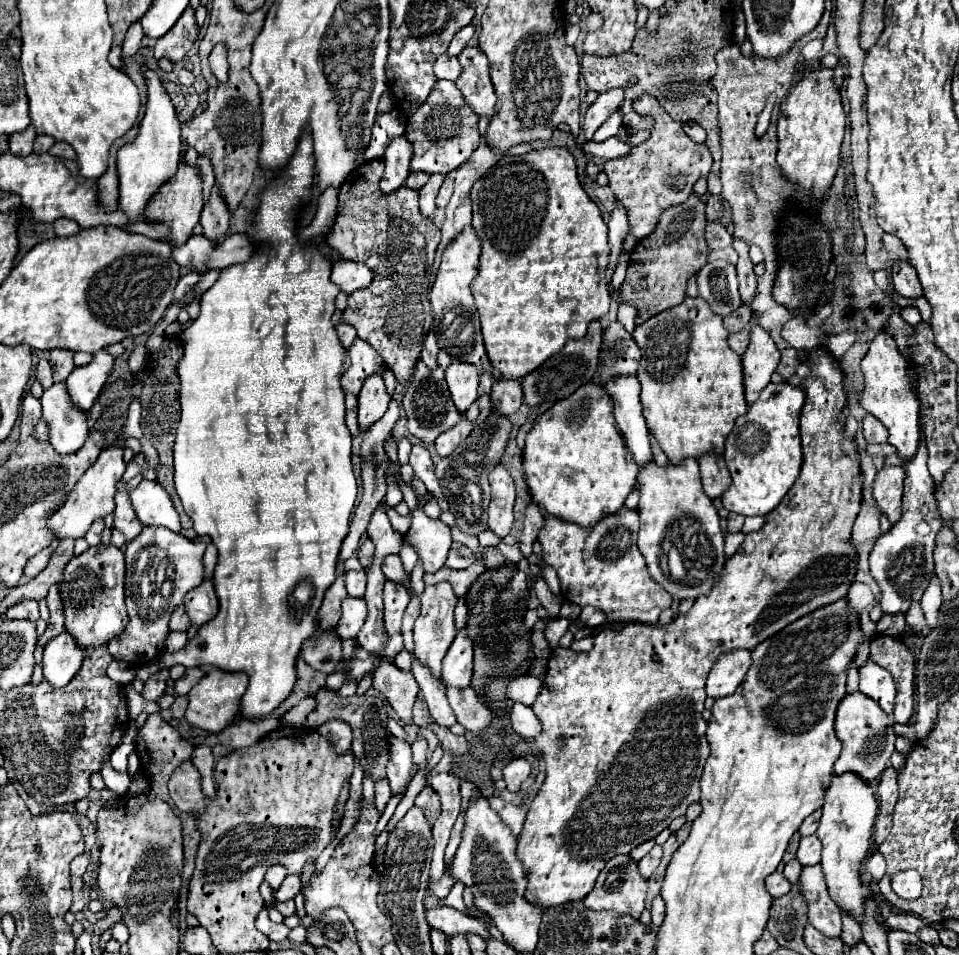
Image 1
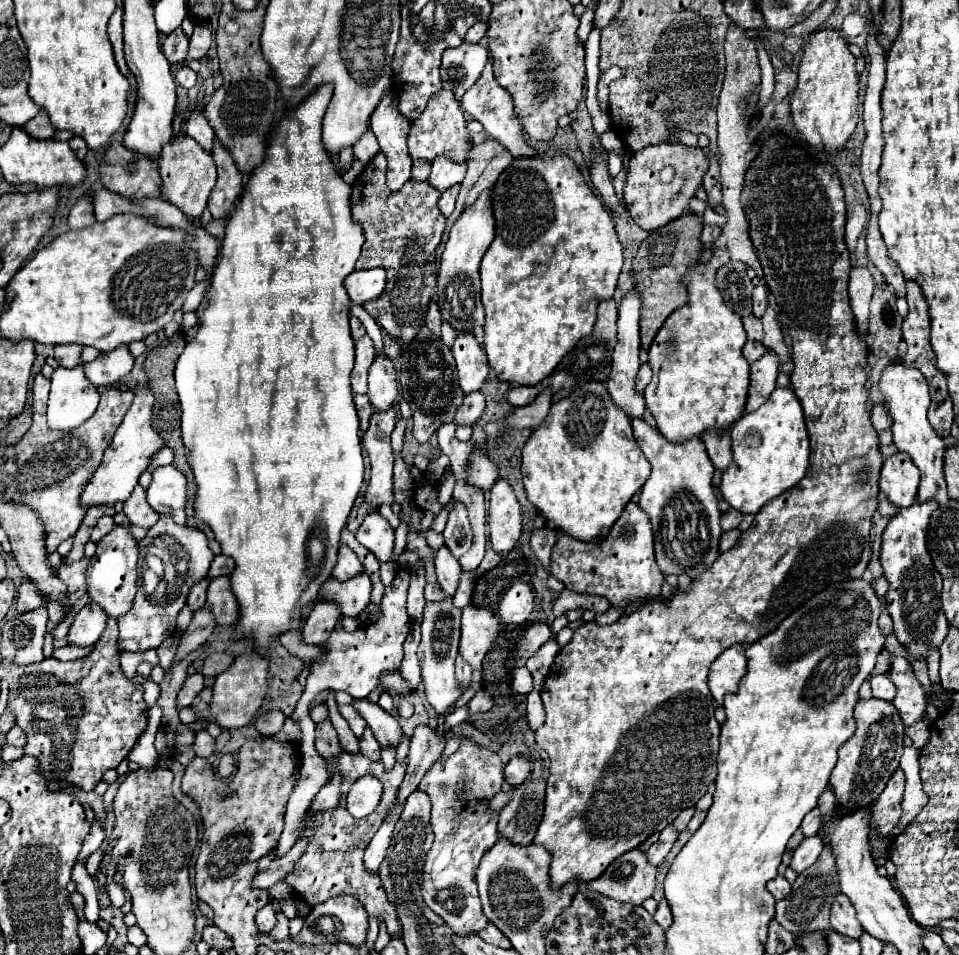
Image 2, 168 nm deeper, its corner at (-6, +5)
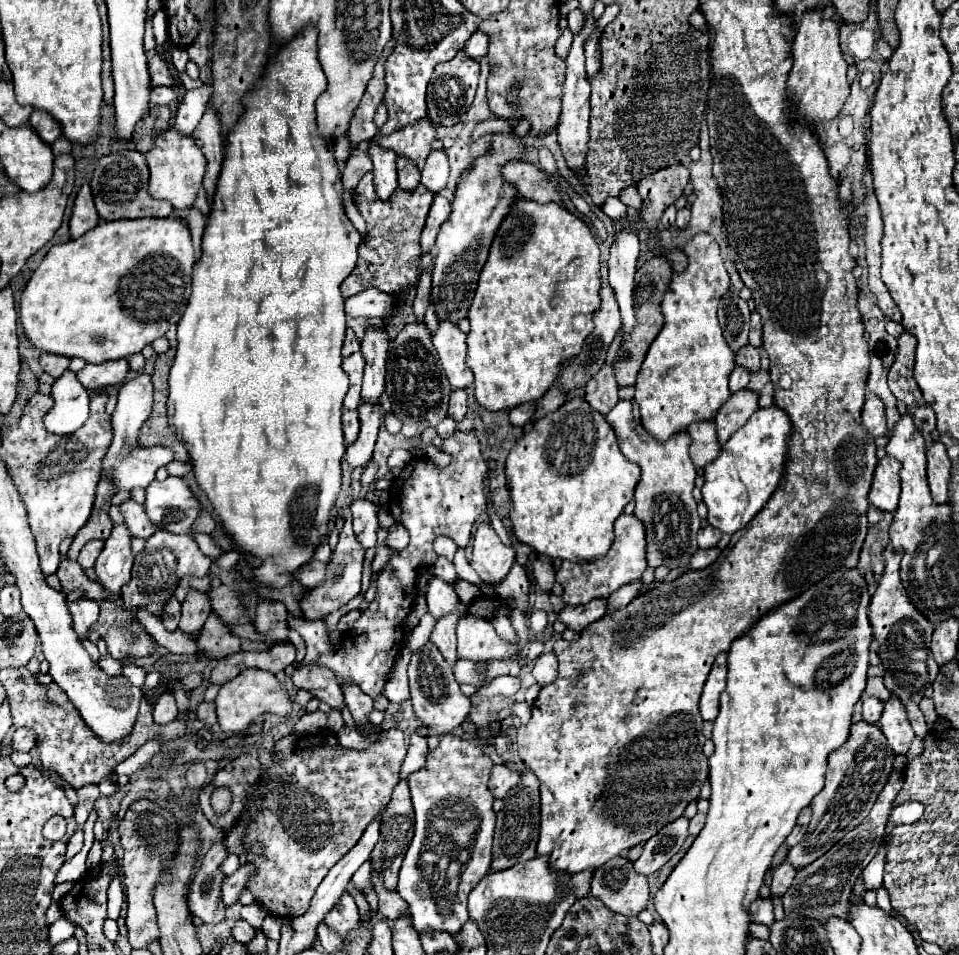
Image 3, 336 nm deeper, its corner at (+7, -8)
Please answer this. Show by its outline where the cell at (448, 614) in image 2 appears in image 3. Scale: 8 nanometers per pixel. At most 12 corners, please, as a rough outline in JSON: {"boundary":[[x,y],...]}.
{"boundary":[[434,642],[408,664],[414,714],[438,734],[458,728],[470,698]]}

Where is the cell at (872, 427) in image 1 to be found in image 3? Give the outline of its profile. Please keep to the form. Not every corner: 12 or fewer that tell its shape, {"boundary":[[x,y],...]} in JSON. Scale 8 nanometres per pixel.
{"boundary":[[868,394],[862,428],[870,436],[888,432],[884,404]]}

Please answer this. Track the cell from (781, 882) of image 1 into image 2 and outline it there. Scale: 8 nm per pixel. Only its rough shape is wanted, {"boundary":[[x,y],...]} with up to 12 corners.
{"boundary":[[777,875],[767,883],[777,901],[789,895],[791,885]]}

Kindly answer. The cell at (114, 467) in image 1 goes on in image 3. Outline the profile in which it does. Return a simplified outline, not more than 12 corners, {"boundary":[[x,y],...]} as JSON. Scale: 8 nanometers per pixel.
{"boundary":[[152,380],[122,384],[102,478],[114,494],[146,488],[174,460],[170,448],[140,446],[152,412]]}

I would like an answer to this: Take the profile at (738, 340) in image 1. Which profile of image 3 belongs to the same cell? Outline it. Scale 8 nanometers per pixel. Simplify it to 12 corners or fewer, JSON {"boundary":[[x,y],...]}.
{"boundary":[[734,366],[730,374],[730,392],[746,388],[750,372],[744,366]]}

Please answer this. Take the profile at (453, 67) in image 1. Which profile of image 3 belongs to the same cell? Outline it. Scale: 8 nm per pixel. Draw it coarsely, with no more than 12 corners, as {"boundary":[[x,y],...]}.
{"boundary":[[464,52],[434,68],[426,94],[434,124],[464,120],[478,62]]}

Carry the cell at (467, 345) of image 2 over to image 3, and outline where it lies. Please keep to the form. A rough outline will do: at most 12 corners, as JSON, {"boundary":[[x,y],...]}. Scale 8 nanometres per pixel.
{"boundary":[[444,320],[432,336],[452,390],[466,390],[466,334]]}

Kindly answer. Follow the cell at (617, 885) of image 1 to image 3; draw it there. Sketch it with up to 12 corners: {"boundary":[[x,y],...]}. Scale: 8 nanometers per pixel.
{"boundary":[[618,856],[594,872],[590,896],[636,916],[650,888]]}

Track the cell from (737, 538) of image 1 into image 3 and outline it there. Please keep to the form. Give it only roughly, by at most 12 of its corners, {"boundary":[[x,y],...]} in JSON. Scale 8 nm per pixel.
{"boundary":[[720,548],[698,550],[690,568],[700,570],[714,564]]}

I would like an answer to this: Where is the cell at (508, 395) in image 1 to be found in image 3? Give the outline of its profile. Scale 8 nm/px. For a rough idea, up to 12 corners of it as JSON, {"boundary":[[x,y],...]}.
{"boundary":[[534,402],[510,410],[510,422],[524,426],[532,420]]}

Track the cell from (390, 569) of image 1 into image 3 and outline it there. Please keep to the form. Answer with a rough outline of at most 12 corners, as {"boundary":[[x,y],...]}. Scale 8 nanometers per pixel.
{"boundary":[[368,500],[350,506],[354,534],[364,550],[376,546],[376,506]]}

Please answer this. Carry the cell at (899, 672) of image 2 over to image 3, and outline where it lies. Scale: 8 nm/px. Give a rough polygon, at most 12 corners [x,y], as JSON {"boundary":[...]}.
{"boundary":[[894,694],[884,702],[880,730],[896,754],[914,740],[904,704]]}

